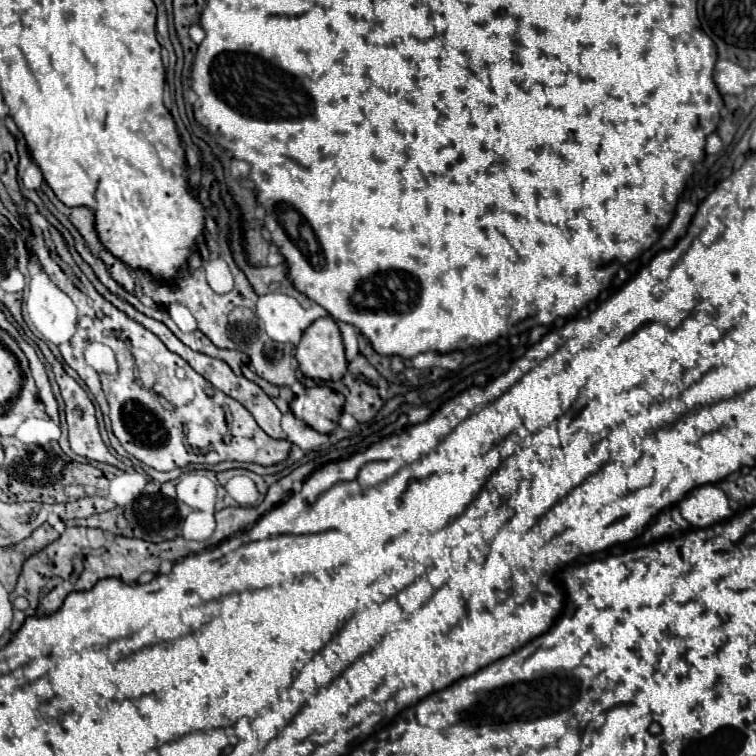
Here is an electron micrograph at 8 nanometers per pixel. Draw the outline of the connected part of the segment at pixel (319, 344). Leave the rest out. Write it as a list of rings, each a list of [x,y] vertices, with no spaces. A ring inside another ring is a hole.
[[[327,315],[313,321],[297,345],[295,357],[305,377],[339,381],[347,371],[347,359],[335,319]]]

